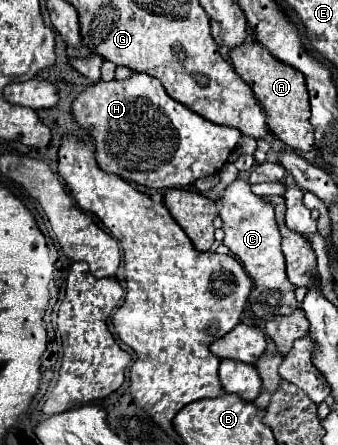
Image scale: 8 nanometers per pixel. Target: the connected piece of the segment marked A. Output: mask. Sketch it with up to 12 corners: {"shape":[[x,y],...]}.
{"shape":[[261,45],[231,63],[263,107],[271,133],[311,151],[309,93],[297,69]]}

